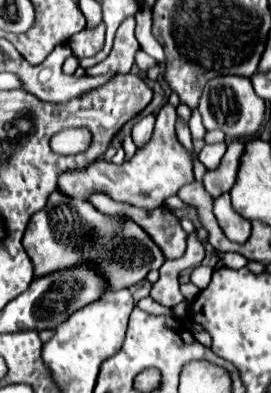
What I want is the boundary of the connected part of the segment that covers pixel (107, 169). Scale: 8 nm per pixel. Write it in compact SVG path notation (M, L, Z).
M166 103L156 115L156 127L150 143L144 149L140 149L130 161L122 163L120 167L108 161L96 161L86 169L63 172L58 178L59 190L69 197L85 201L89 200L89 193L91 195L97 191L100 193L104 191L110 193L110 199L120 203L130 203L144 209L160 207L166 197L176 195L182 185L194 181L192 157L188 149L178 141L174 123L176 123L176 107Z

